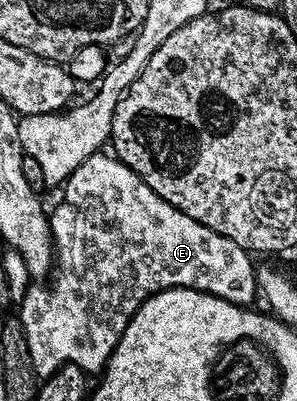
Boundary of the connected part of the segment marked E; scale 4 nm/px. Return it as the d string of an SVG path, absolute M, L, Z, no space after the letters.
M97 152L90 155L75 172L69 175L62 186L64 191L64 202L56 206L56 211L51 211L50 221L52 224L52 244L54 247L54 275L52 286L40 286L44 284L32 284L25 294L25 298L18 303L18 317L22 328L26 332L26 344L30 348L30 360L34 360L37 379L43 380L58 368L62 368L67 362L74 364L78 368L89 372L103 371L107 366L126 324L134 316L136 309L148 298L153 298L158 292L163 290L201 290L207 294L213 294L219 298L225 298L228 302L235 302L238 306L251 307L255 298L258 298L258 287L256 284L256 266L252 262L253 255L249 251L243 250L234 240L206 228L206 224L198 224L198 220L190 220L186 212L178 212L162 196L158 196L151 190L144 181L131 170L125 162L113 156L111 153Z

